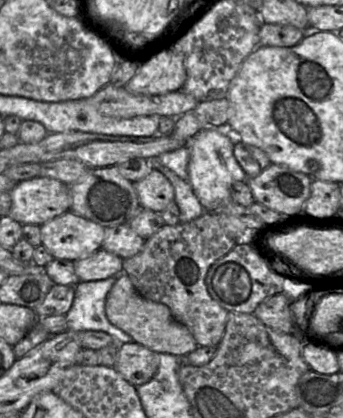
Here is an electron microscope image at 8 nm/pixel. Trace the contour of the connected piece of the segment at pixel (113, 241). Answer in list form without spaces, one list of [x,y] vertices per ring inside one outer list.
[[[127,223],[105,228],[102,249],[109,251],[123,260],[138,254],[145,239],[134,232]]]

